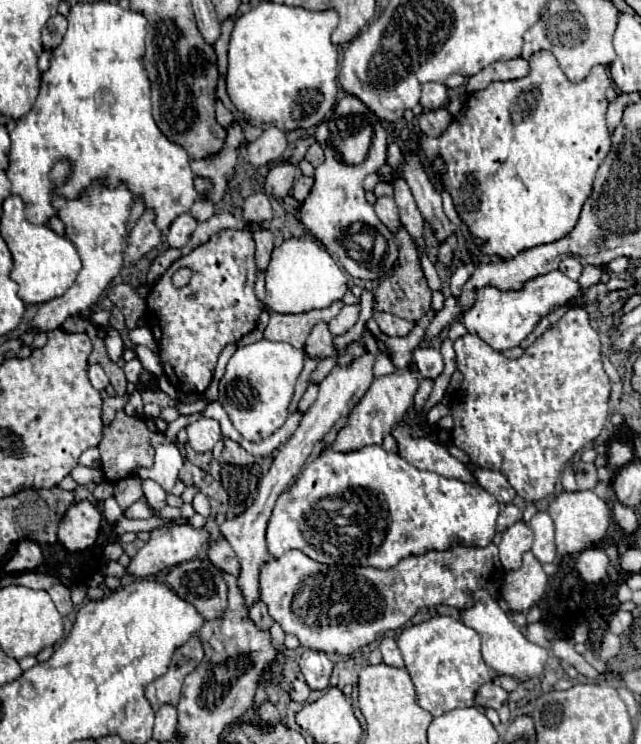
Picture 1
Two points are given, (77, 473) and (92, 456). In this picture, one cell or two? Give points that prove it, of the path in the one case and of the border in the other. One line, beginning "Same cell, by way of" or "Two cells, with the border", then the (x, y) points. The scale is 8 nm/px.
Two cells, with the border (79, 465), (87, 466), (88, 468), (93, 469), (101, 469)

